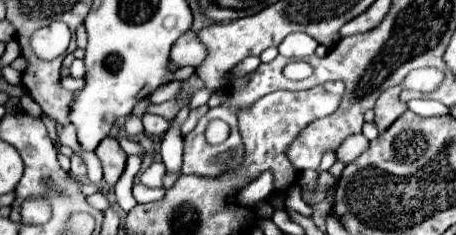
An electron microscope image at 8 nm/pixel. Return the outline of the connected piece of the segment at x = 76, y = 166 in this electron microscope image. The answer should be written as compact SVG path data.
M74 153L74 155L72 155L70 175L72 175L74 179L78 179L78 181L84 181L84 177L86 177L86 165L84 165L84 161L80 159L80 155L78 155L78 153Z

